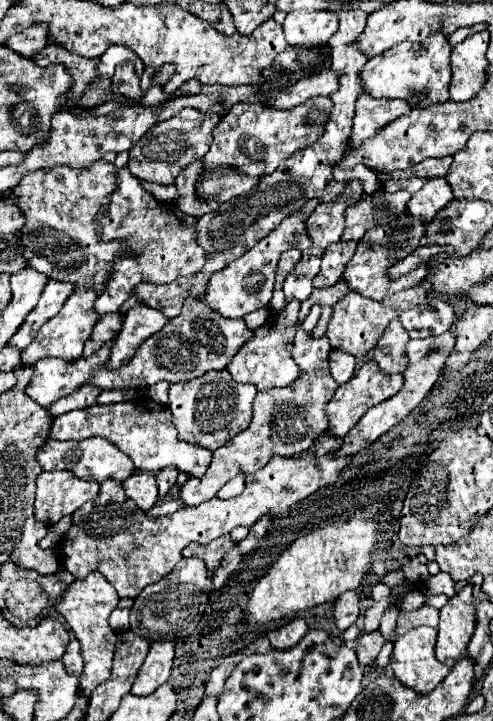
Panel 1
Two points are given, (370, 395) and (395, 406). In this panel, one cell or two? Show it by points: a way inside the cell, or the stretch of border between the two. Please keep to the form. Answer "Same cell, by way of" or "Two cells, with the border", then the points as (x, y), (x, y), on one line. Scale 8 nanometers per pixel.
Two cells, with the border (341, 440), (372, 407), (387, 401), (402, 389), (403, 376), (401, 374)

